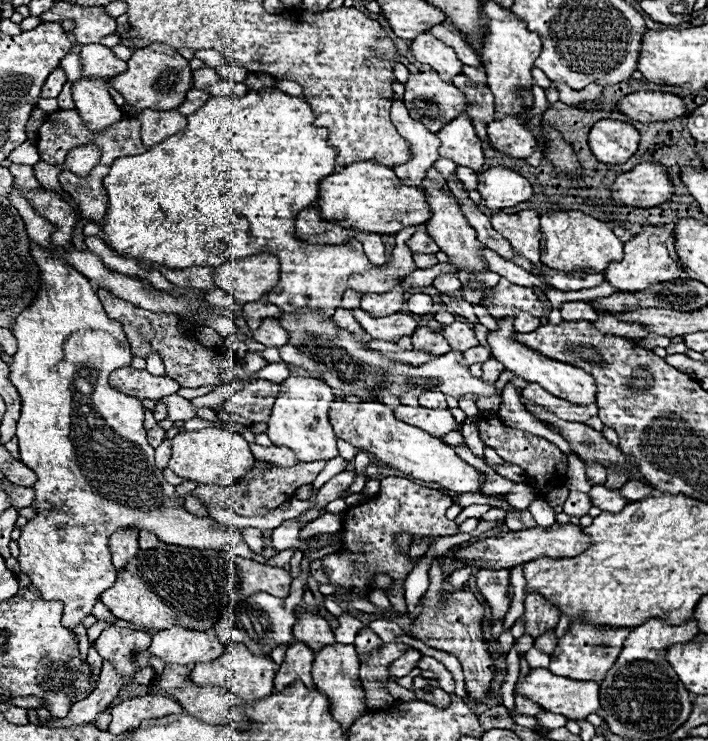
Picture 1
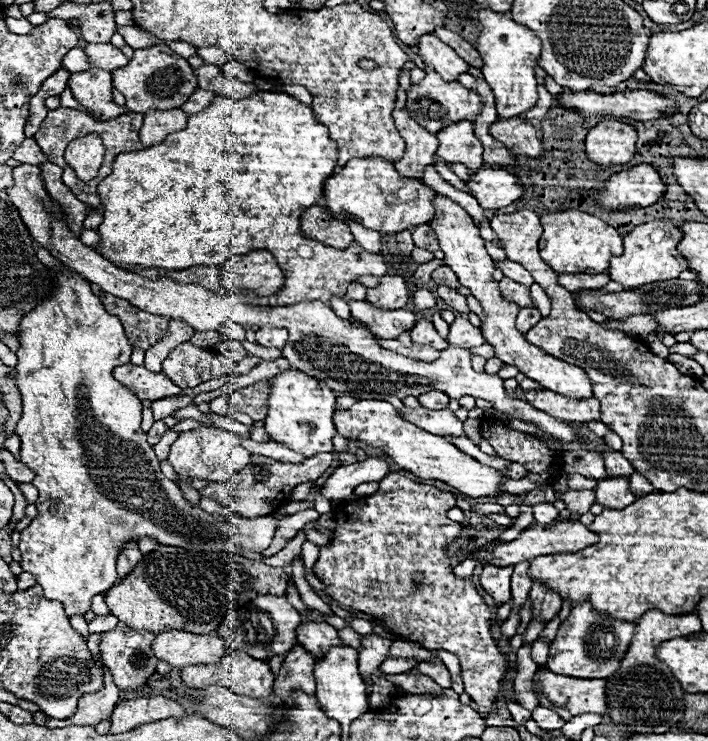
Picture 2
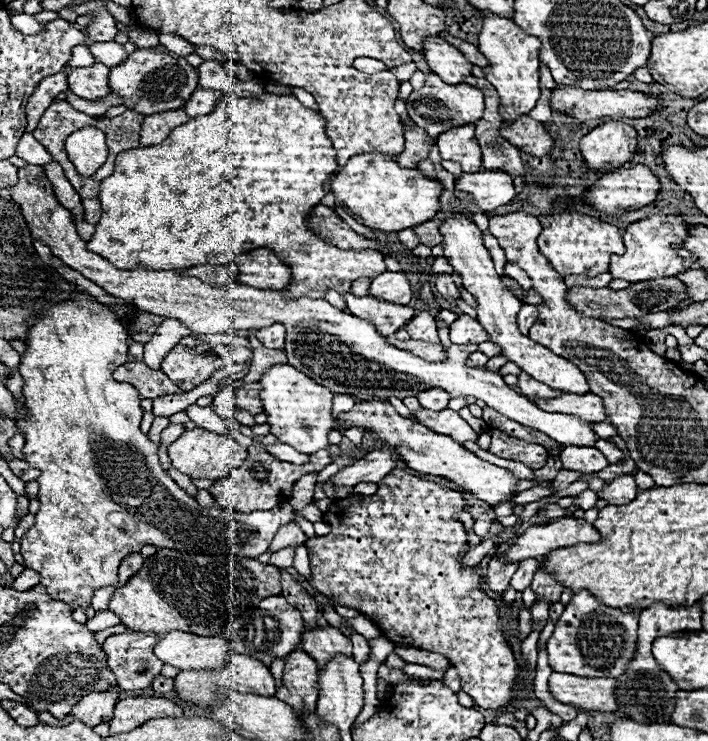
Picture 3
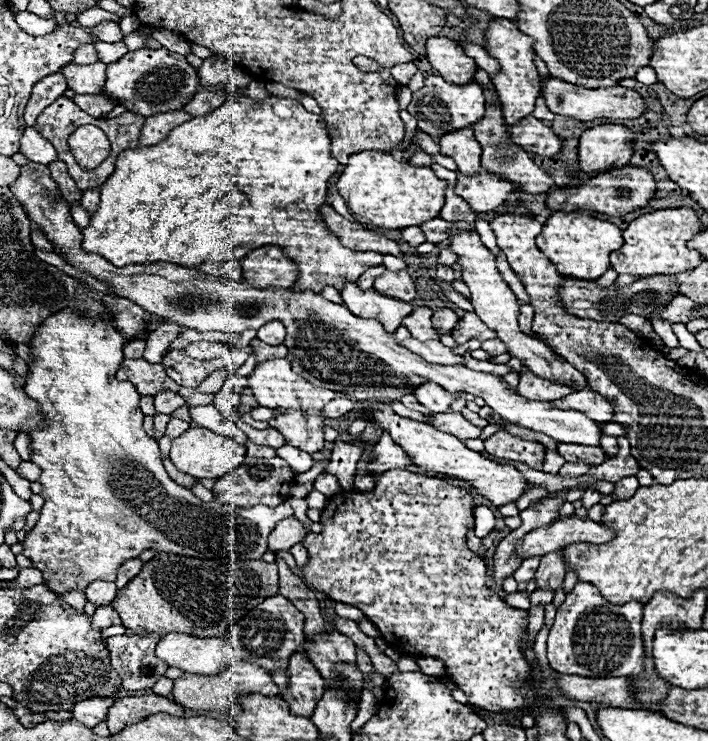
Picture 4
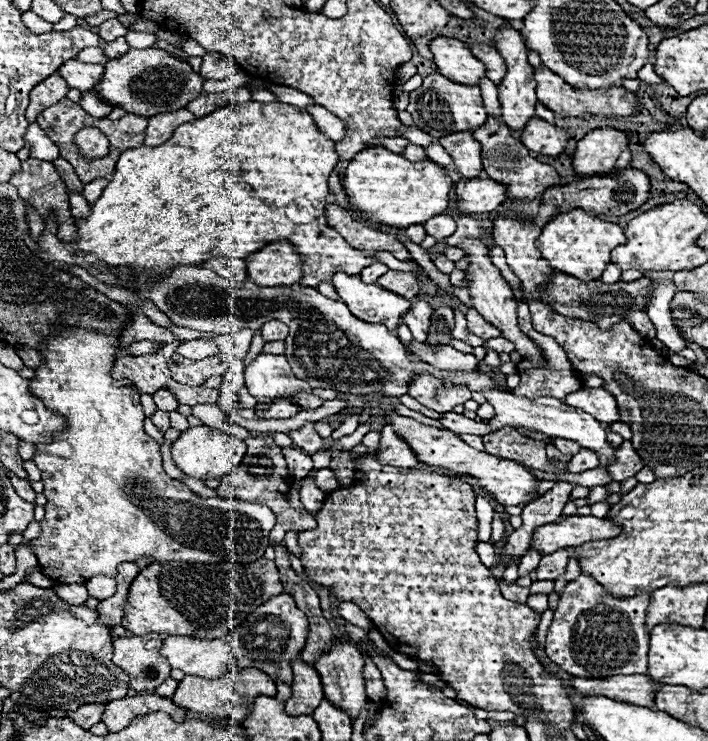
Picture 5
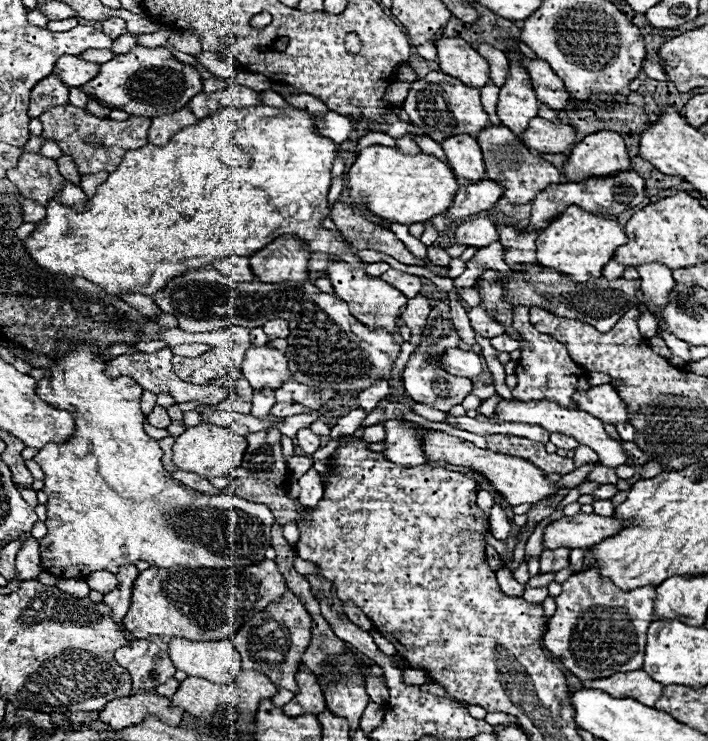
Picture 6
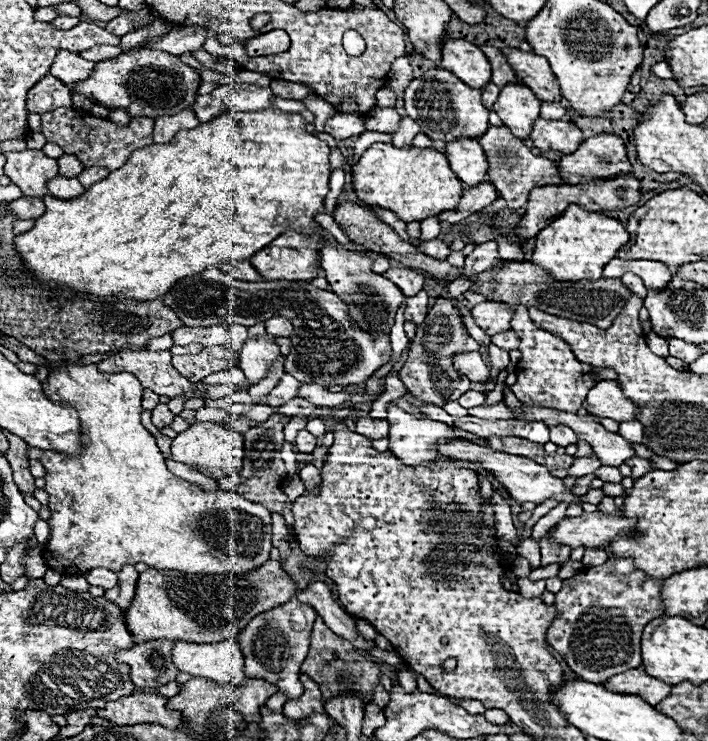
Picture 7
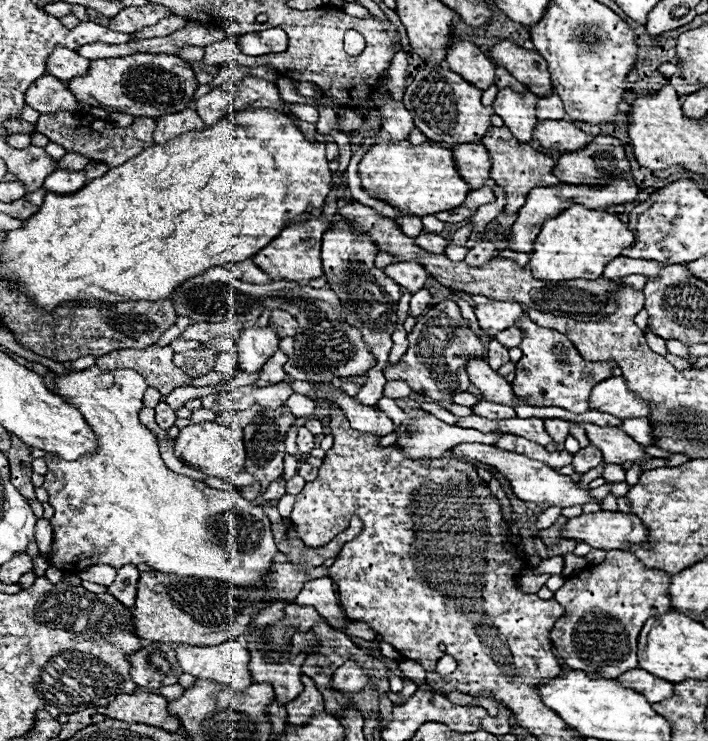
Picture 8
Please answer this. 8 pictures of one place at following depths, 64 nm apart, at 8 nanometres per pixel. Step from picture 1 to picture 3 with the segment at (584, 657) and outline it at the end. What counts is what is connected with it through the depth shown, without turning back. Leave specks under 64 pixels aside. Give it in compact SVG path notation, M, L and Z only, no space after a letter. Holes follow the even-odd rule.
M578 590L572 600L566 604L562 616L558 618L554 632L548 640L548 662L554 672L562 674L584 674L584 678L620 678L626 672L626 666L636 656L636 642L638 642L638 610L622 612L602 604L596 596L588 590Z

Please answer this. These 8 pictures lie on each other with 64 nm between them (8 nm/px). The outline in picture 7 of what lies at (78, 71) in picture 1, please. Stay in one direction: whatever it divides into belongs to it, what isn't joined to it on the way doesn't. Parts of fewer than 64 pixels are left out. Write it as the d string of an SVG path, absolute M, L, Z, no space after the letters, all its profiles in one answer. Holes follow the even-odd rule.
M92 46L88 50L82 50L80 56L82 58L88 58L92 62L98 62L98 60L108 60L108 58L116 58L120 54L124 54L128 50L120 48L120 46Z

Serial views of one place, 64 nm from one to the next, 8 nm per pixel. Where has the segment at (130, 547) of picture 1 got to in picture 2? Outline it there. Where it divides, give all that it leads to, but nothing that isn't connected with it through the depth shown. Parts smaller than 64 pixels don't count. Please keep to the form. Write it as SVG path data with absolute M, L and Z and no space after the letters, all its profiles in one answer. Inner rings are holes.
M130 542L128 546L124 546L124 550L118 556L118 564L116 564L118 578L124 580L124 576L128 576L136 568L136 564L140 562L140 558L142 558L142 554L140 554L140 550L138 550L138 546L134 542Z

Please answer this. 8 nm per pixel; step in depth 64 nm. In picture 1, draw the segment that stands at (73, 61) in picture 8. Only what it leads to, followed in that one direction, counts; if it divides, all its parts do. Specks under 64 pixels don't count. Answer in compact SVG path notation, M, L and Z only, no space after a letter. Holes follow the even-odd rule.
M80 78L72 84L72 96L76 102L76 110L92 130L102 130L104 126L110 126L112 122L124 118L120 106L114 104L108 92L106 78Z

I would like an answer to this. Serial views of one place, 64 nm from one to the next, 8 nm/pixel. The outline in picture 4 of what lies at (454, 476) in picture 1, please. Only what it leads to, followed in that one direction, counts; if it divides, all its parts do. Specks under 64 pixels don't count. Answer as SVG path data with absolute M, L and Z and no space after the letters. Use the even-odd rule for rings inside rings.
M374 404L368 410L372 410L372 412L366 418L374 420L382 430L388 430L392 434L394 442L400 442L400 446L404 446L404 450L408 450L408 454L412 456L412 462L416 466L424 468L426 472L448 474L448 476L454 476L454 478L468 480L494 506L504 506L504 504L510 504L510 502L518 502L518 498L530 486L528 480L522 476L522 472L516 470L512 464L500 464L500 462L494 462L490 458L484 458L480 452L474 452L474 450L466 448L464 442L458 440L452 434L440 432L434 426L418 422L418 420L402 418L402 416L392 412L390 404Z

